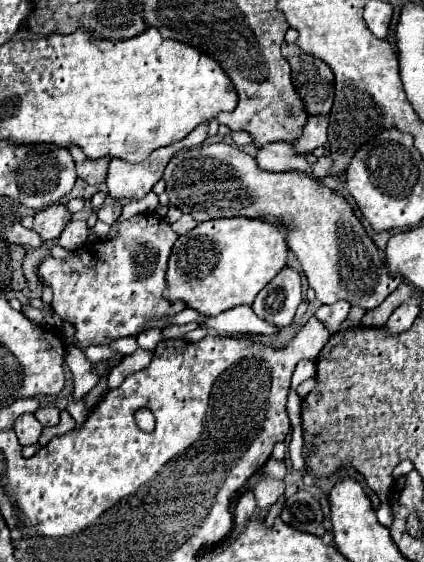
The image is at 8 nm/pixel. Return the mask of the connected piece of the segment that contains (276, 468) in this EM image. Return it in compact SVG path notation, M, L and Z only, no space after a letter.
M272 457L268 459L263 467L264 474L277 480L283 480L287 472L284 461Z

